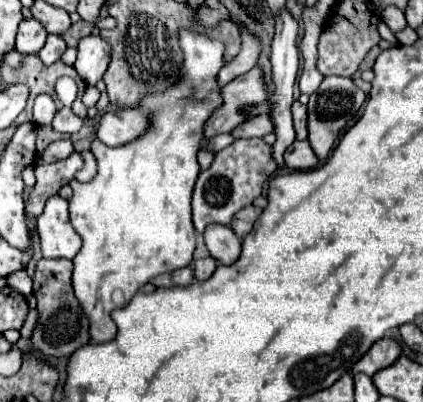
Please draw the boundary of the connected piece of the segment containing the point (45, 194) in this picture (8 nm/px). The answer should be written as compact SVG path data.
M78 152L70 154L66 160L36 166L36 184L30 196L26 198L26 208L24 208L26 228L30 236L32 232L36 232L36 218L42 214L46 200L54 196L62 186L66 186L80 168L82 168L82 156Z

